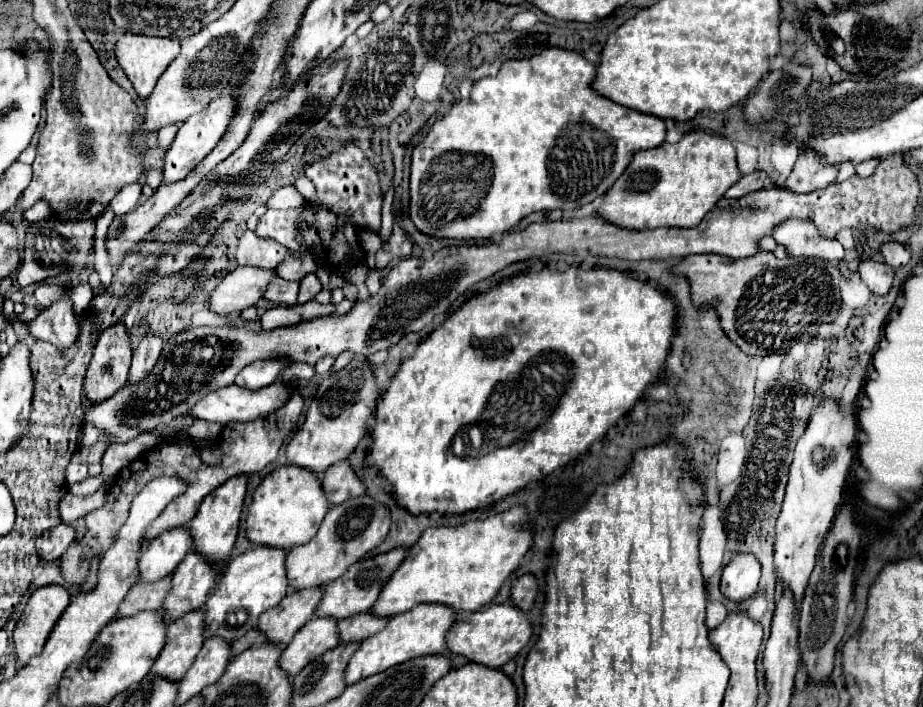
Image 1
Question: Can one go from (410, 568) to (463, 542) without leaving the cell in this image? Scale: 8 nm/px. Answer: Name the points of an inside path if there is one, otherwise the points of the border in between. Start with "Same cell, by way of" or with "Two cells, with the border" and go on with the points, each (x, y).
Same cell, by way of (440, 573)

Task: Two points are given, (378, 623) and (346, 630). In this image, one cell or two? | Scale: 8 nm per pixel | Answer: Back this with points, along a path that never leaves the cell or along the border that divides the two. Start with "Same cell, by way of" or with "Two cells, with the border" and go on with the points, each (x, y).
Same cell, by way of (347, 631)

